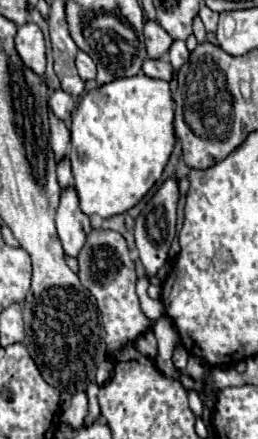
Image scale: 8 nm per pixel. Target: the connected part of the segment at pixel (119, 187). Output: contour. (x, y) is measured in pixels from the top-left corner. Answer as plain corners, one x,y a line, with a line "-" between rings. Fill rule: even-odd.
138,74
88,90
72,116
70,162
80,210
110,218
130,210
162,176
174,148
174,110
164,80

